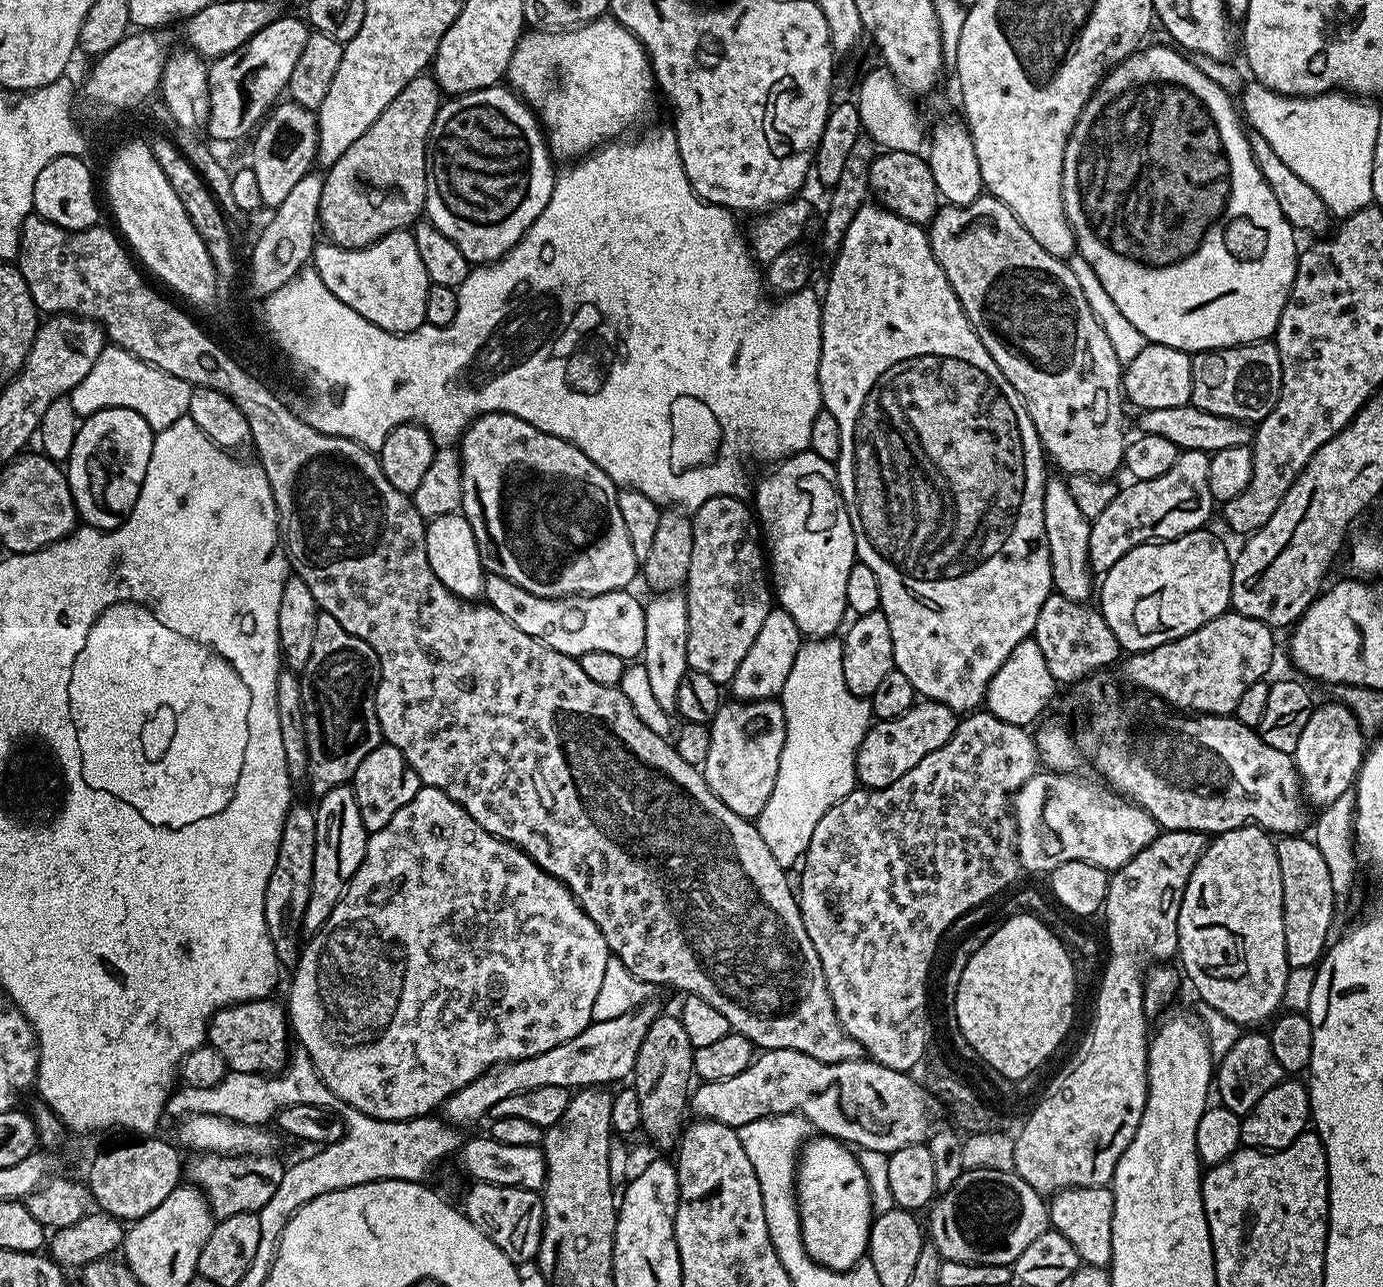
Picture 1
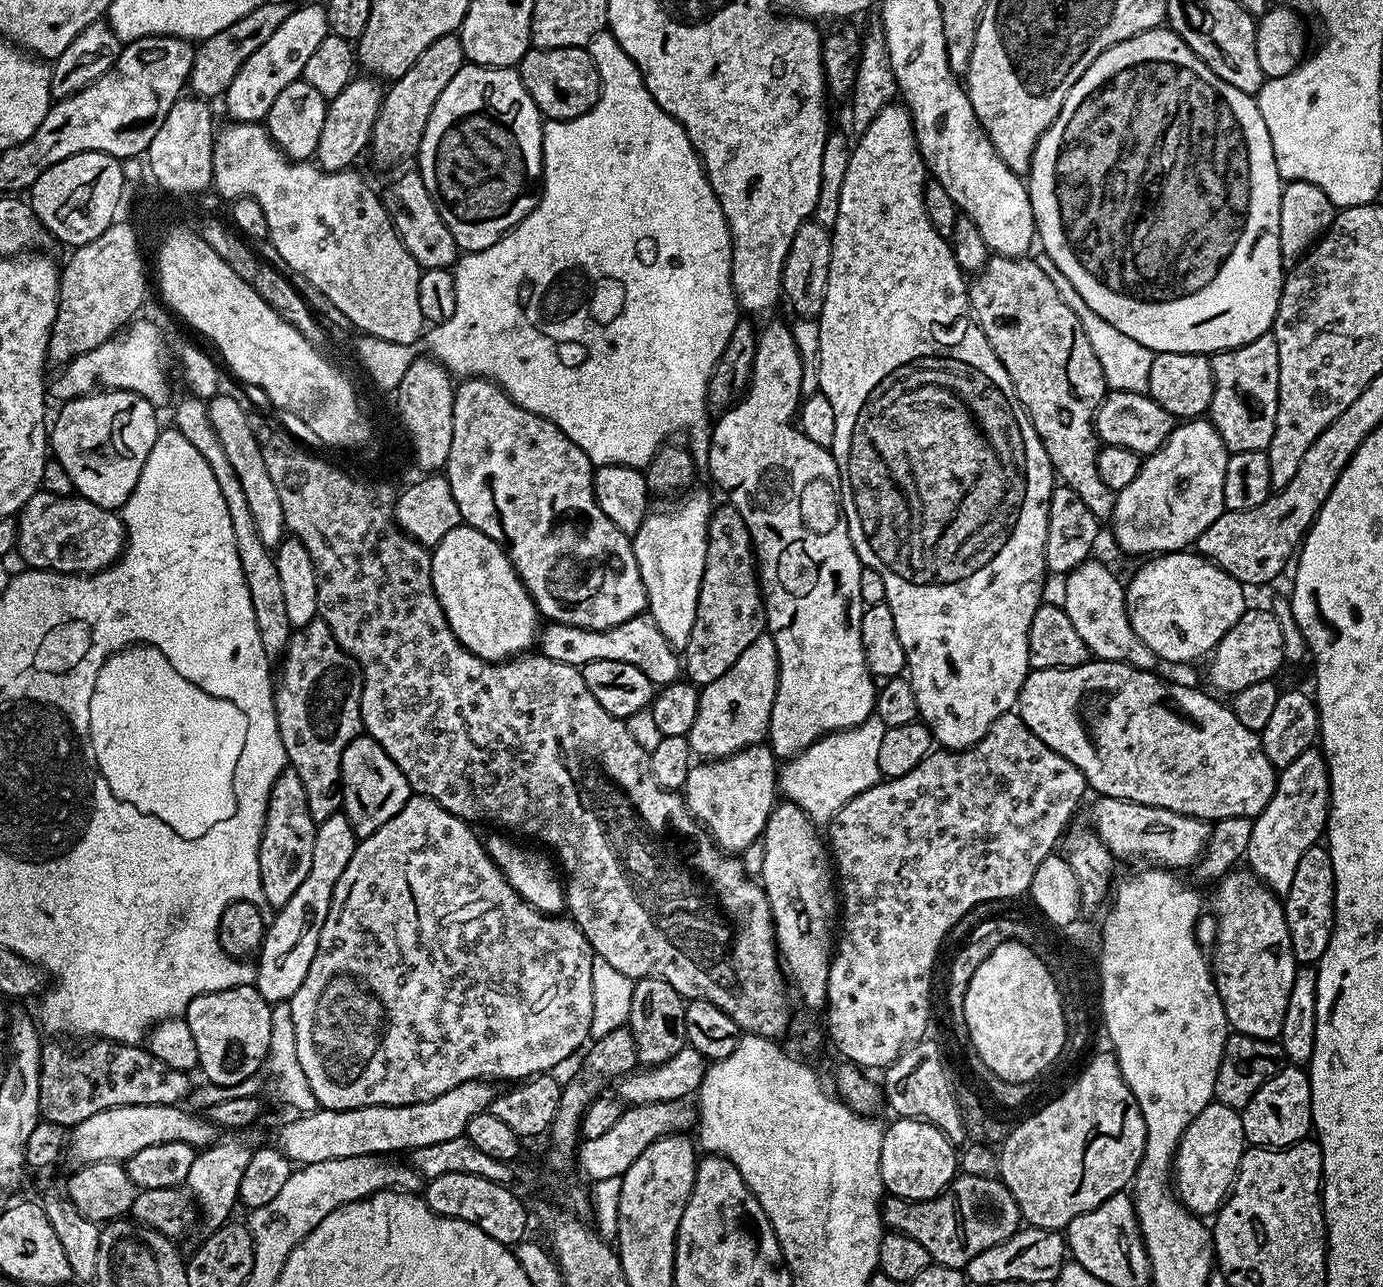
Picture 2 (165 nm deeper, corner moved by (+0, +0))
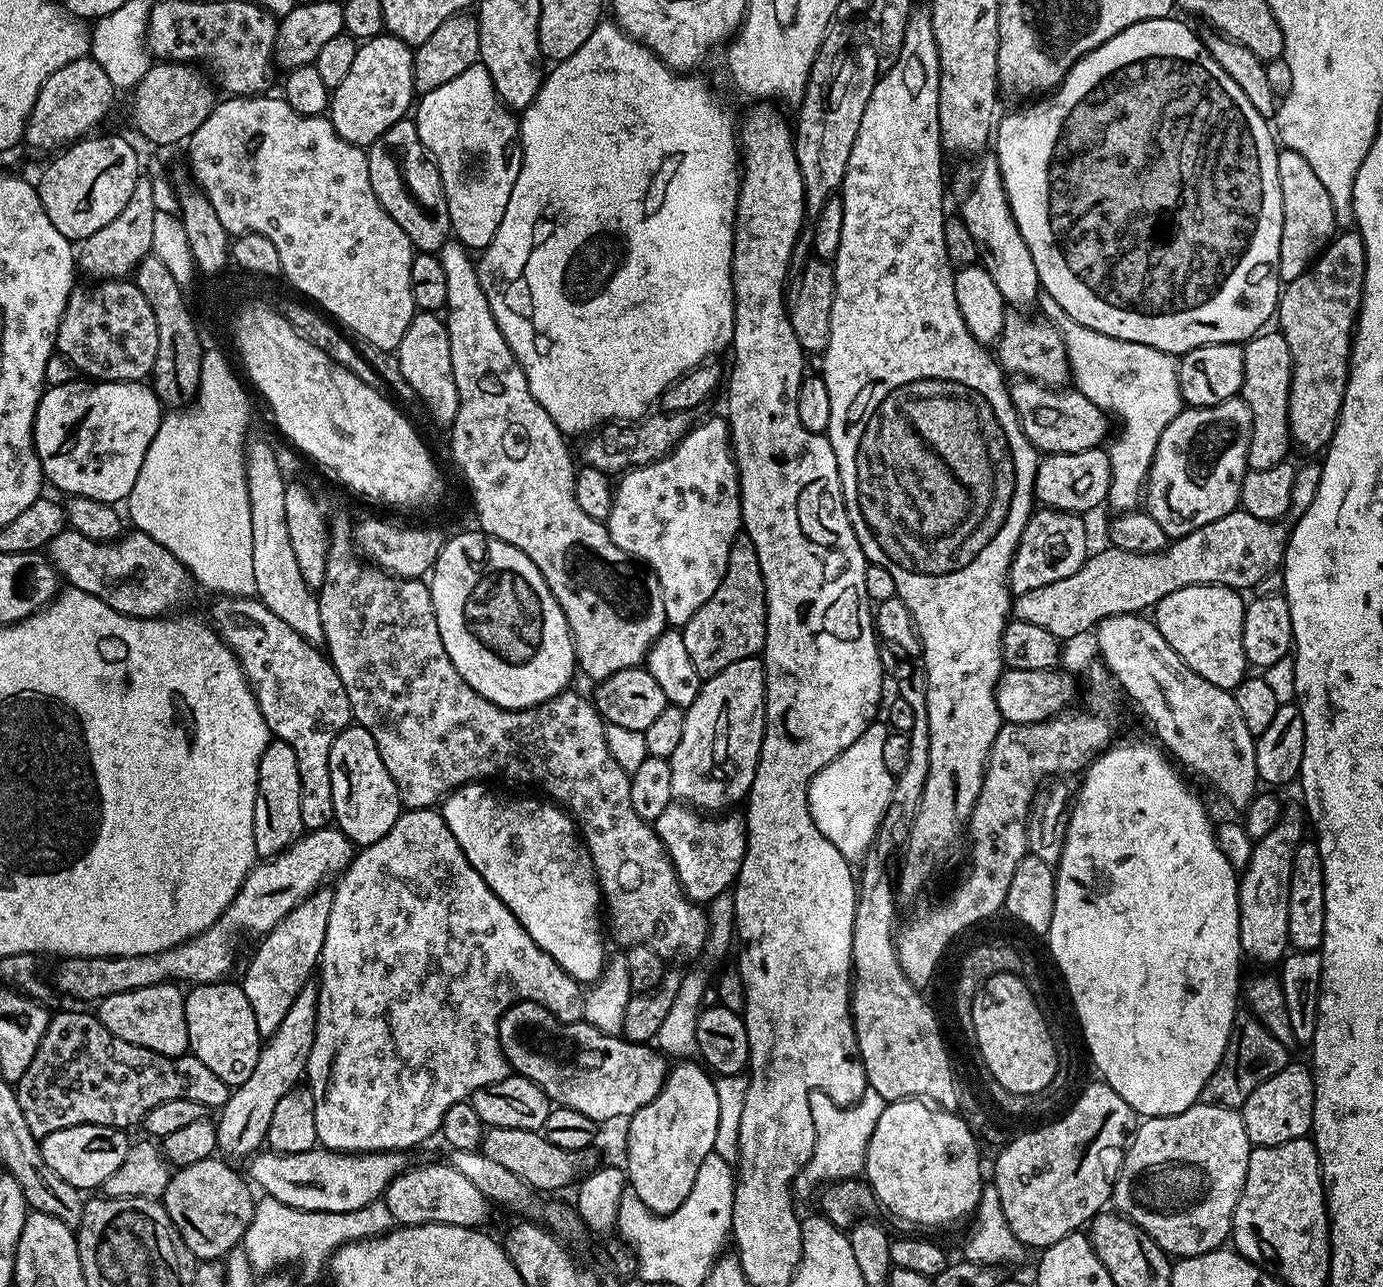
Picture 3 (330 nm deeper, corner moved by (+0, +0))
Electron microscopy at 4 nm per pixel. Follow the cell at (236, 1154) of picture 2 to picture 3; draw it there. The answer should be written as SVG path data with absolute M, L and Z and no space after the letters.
M309 982L302 990L298 990L298 998L294 998L290 1010L286 1010L286 1018L282 1018L278 1030L274 1030L274 1034L263 1041L258 1066L254 1066L246 1082L231 1089L228 1101L219 1109L220 1120L215 1121L216 1147L225 1157L251 1158L261 1151L268 1139L274 1106L278 1106L282 1094L297 1087L305 1079L316 1033L316 989L317 985Z

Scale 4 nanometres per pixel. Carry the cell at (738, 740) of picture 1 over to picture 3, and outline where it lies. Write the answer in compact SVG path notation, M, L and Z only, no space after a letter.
M674 802L658 814L654 827L660 841L668 850L680 884L689 900L704 906L729 891L740 873L742 858L746 854L748 826L743 815L705 814L683 802Z

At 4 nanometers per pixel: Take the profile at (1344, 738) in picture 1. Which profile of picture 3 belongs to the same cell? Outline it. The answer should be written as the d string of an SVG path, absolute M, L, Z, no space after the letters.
M1285 807L1278 826L1274 826L1274 830L1266 834L1266 838L1253 843L1250 862L1239 877L1240 951L1256 964L1279 965L1290 948L1288 943L1290 878L1294 854L1305 839L1304 824L1306 828L1306 820L1301 809L1296 808Z

